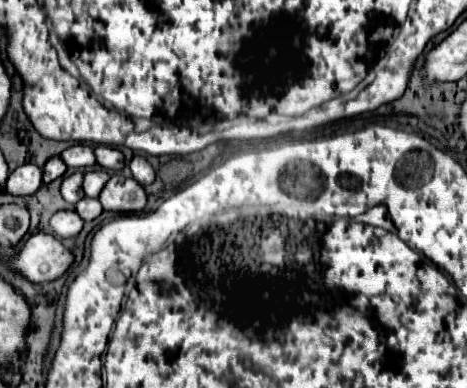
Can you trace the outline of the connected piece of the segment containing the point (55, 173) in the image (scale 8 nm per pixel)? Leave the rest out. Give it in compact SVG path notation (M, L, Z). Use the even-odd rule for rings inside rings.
M59 156L47 160L47 164L45 164L45 168L43 168L43 182L49 184L49 182L53 182L55 178L61 178L61 176L65 174L65 170L67 170L67 166L65 166L65 162L63 162Z

